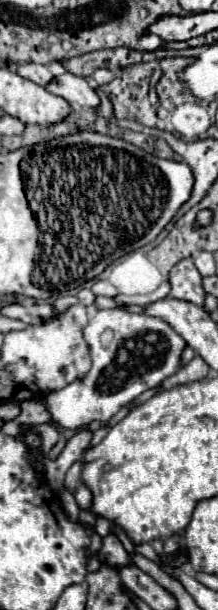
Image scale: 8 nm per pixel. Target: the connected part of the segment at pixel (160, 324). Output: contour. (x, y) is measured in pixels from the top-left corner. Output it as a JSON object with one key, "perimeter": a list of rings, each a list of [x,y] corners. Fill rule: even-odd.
{"perimeter":[[[99,310],[85,326],[83,336],[91,348],[91,370],[63,390],[45,396],[55,422],[69,430],[77,430],[95,420],[107,422],[139,394],[177,374],[181,370],[181,354],[187,346],[165,320],[125,310]],[[103,340],[107,340],[105,346]]]}

